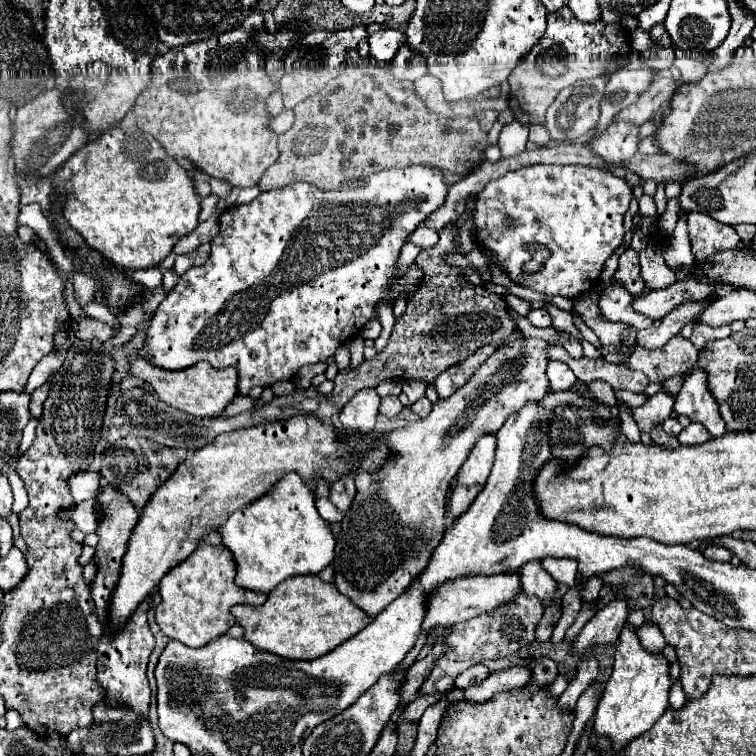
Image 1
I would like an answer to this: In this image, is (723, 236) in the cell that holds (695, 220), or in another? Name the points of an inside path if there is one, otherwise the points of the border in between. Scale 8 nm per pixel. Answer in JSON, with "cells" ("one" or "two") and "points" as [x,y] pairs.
{"cells":"one","points":[[709,224],[719,237]]}

